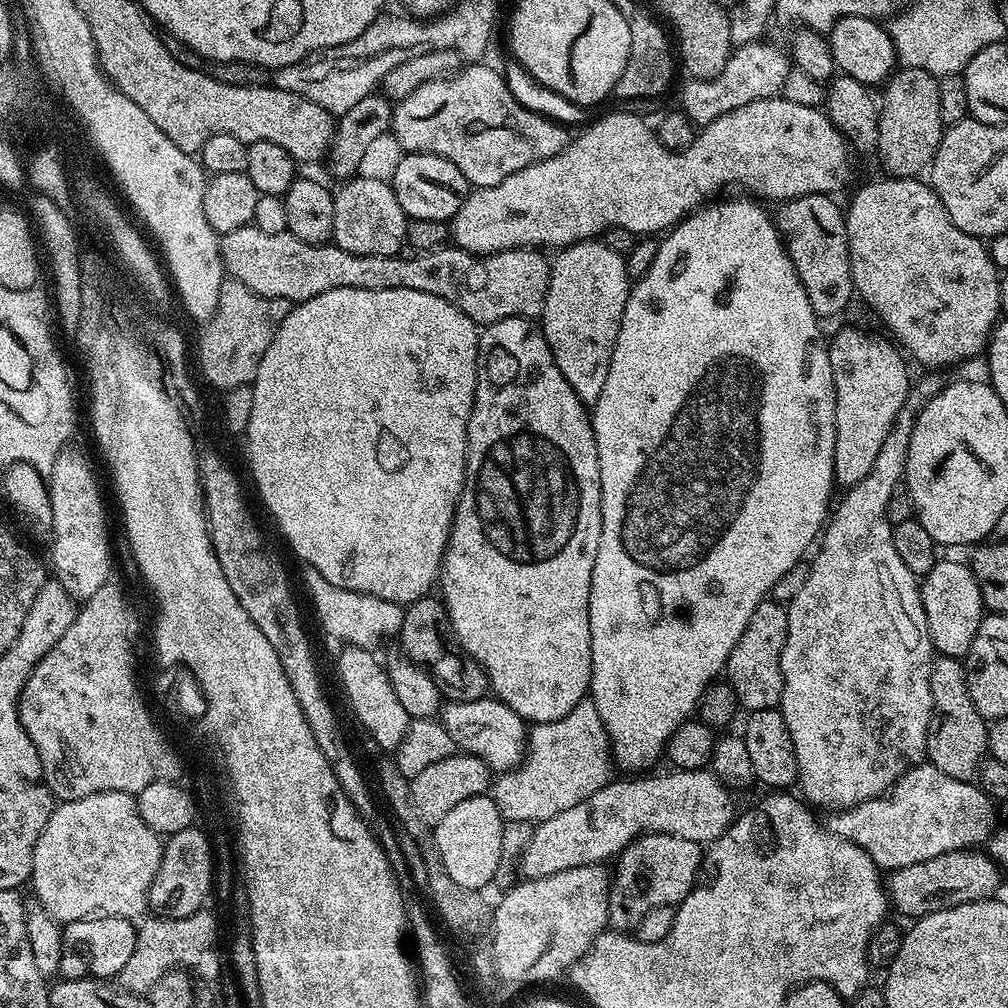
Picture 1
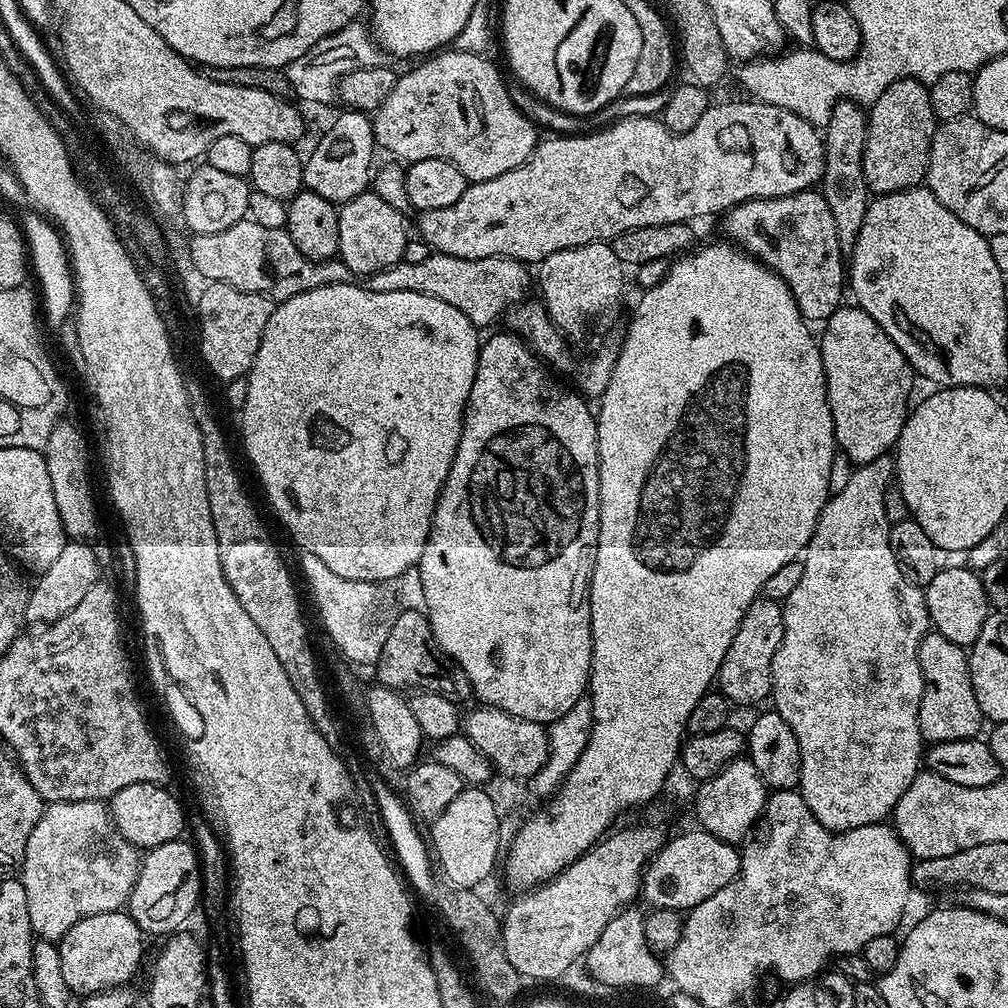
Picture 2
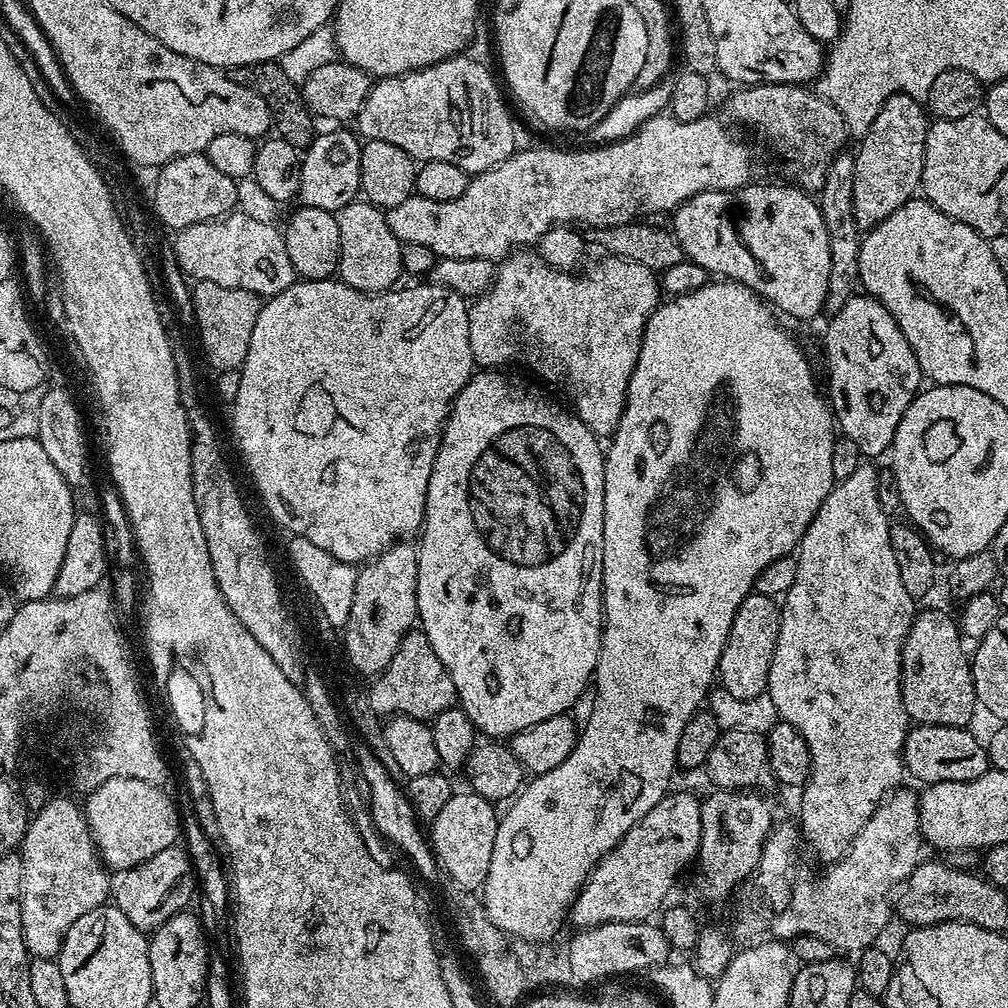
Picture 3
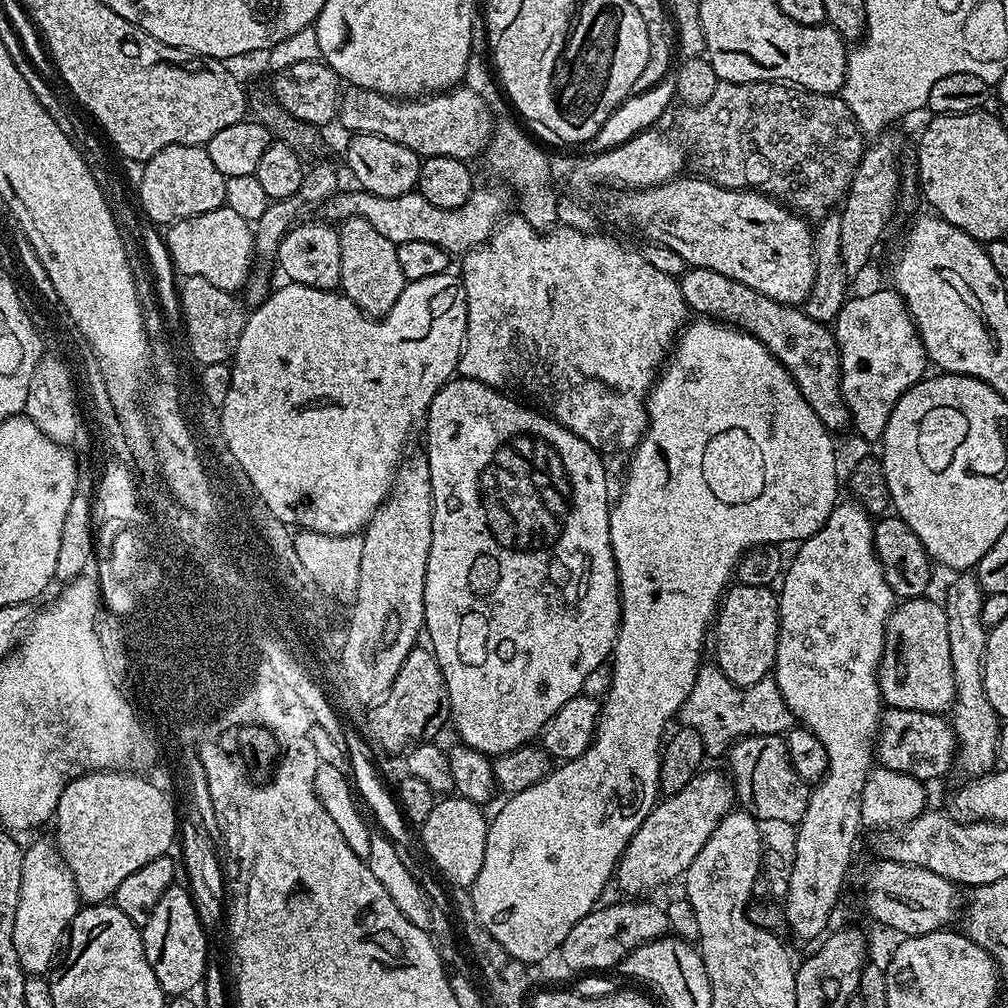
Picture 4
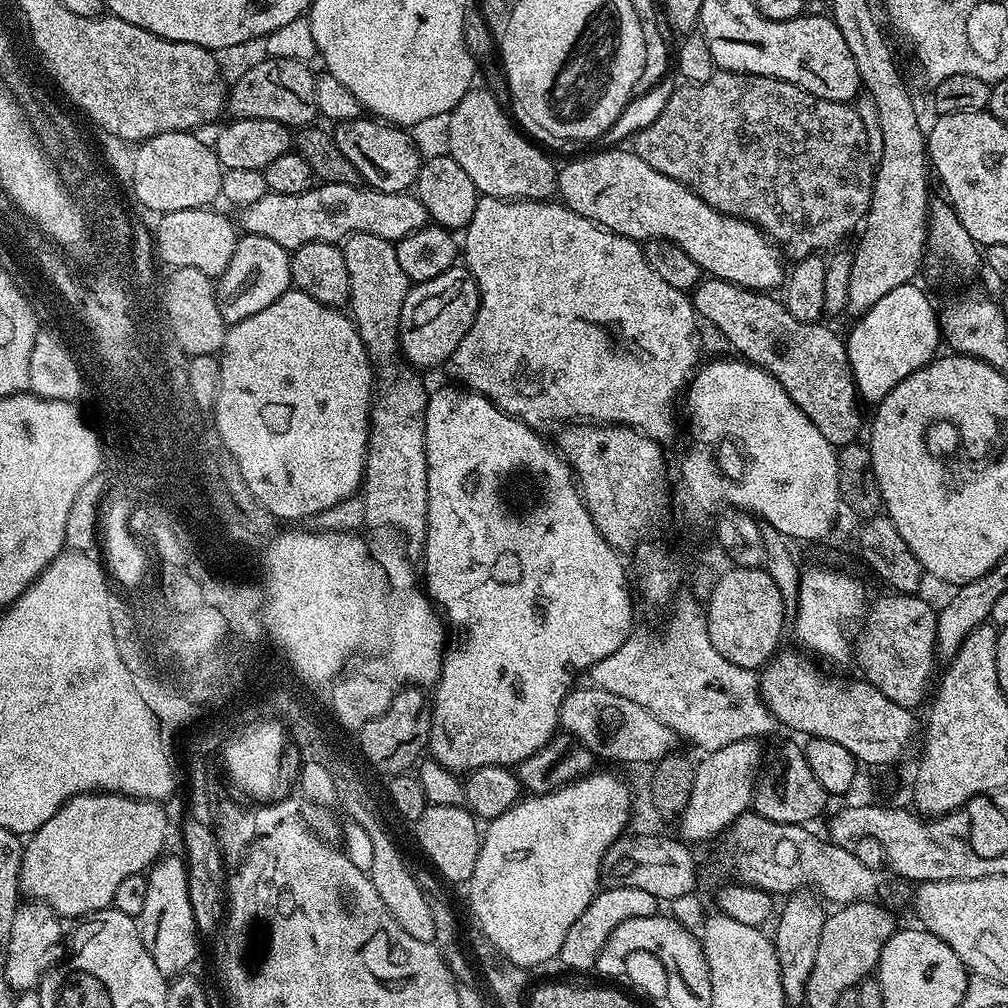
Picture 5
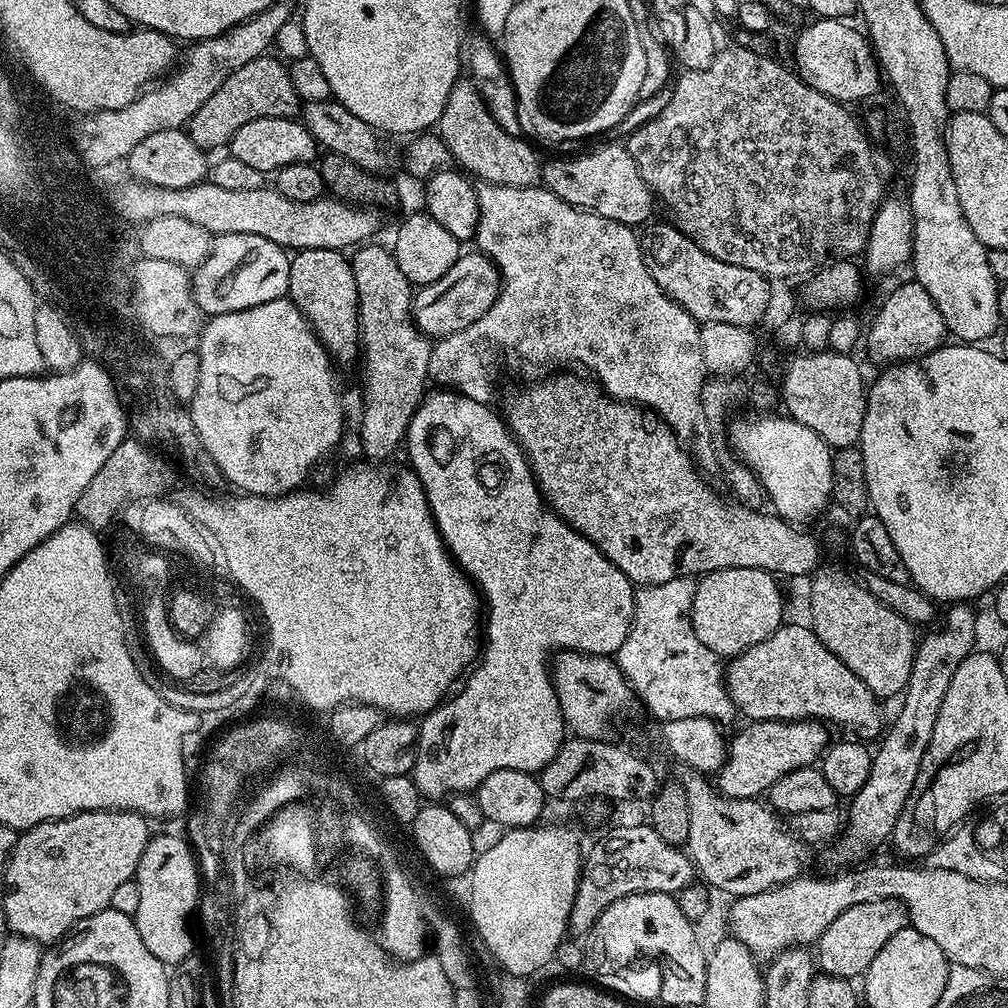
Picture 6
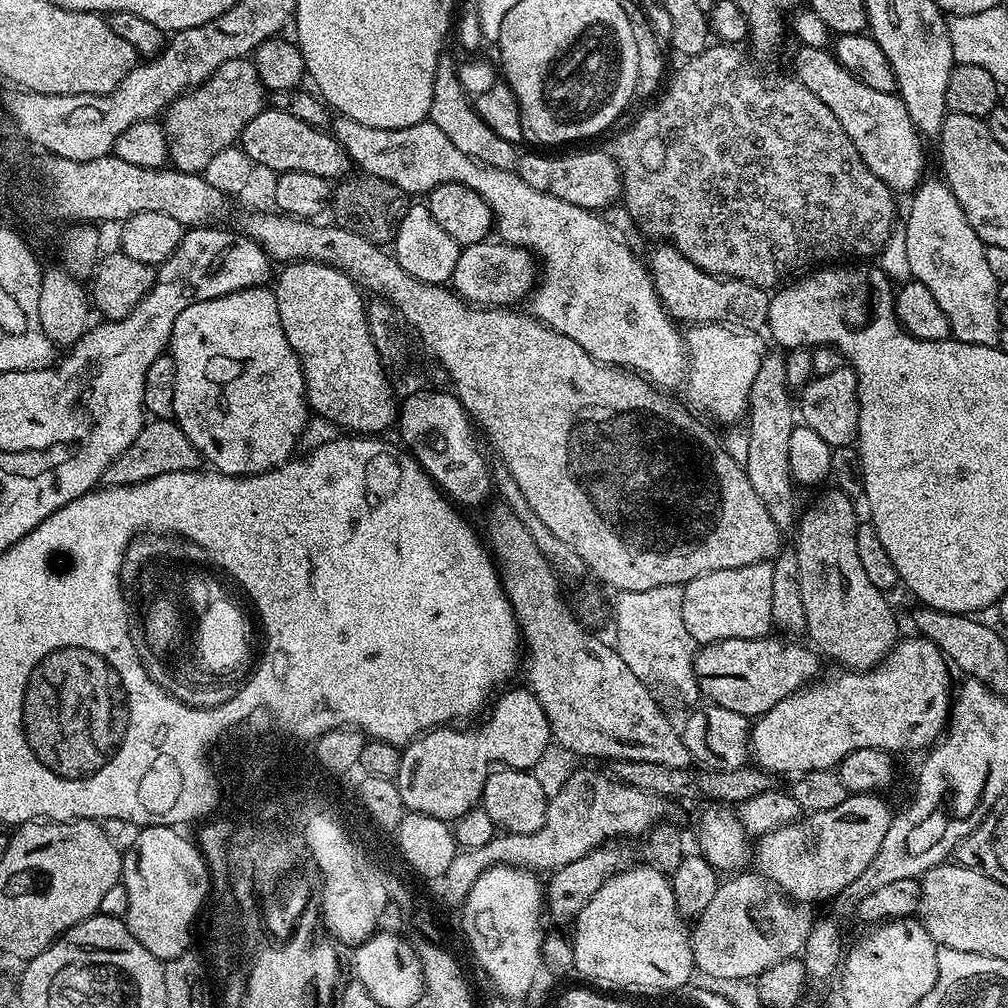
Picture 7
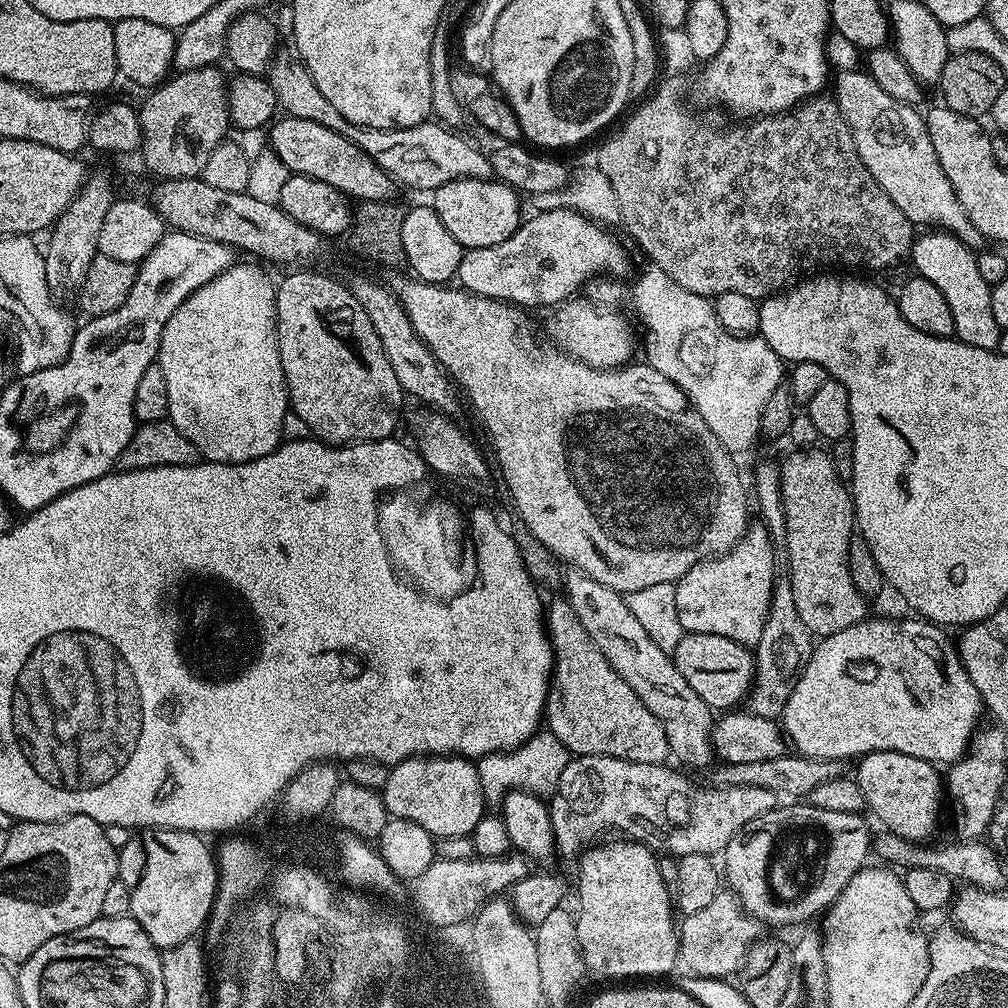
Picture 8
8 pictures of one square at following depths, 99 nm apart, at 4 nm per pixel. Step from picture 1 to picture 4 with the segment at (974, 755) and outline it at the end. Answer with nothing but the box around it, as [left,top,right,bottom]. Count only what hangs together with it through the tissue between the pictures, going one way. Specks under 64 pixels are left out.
[880,598,956,714]

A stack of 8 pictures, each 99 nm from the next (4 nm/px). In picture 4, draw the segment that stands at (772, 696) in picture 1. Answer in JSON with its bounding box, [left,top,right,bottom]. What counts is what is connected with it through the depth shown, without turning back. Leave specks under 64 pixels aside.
[714,583,780,687]

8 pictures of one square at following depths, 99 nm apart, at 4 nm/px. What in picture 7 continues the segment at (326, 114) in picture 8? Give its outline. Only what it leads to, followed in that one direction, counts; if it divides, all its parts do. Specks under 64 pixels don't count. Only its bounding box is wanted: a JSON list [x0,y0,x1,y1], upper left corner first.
[330,115,689,390]

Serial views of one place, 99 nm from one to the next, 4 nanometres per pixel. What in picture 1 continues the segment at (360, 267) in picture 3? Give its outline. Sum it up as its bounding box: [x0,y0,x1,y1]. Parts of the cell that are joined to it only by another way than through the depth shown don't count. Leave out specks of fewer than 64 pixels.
[332,175,409,255]

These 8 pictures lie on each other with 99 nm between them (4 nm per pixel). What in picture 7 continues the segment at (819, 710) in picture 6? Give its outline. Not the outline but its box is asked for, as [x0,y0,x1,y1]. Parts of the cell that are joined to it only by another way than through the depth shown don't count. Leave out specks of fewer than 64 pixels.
[696,635,821,718]

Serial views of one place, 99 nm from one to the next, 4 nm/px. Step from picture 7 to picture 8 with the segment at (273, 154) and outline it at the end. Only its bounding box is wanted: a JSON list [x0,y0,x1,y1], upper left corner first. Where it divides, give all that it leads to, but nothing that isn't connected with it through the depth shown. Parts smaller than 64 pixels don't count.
[268,115,393,202]

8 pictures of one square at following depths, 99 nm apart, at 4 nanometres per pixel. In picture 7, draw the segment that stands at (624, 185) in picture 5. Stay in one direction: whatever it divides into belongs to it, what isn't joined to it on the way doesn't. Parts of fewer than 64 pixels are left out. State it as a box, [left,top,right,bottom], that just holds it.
[514,152,622,210]

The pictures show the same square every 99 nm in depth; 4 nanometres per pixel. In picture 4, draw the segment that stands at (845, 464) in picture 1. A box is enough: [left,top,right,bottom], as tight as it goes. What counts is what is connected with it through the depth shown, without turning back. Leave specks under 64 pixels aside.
[834,286,930,441]

